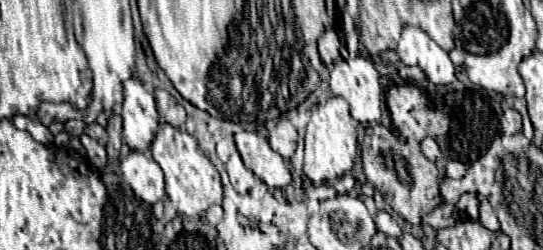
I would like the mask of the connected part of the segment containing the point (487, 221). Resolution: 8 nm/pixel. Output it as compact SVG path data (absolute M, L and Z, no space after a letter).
M477 195L477 197L479 197L479 201L481 201L481 215L479 215L479 223L481 223L483 227L487 227L489 231L499 233L499 231L501 231L501 227L499 227L497 215L495 215L495 211L491 209L489 201L487 201L485 197L481 197L481 195Z

